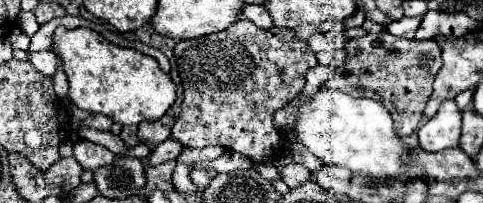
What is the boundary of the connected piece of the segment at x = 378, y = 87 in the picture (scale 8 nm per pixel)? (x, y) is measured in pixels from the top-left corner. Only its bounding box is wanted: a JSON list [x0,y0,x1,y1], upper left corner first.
[323,32,441,136]

